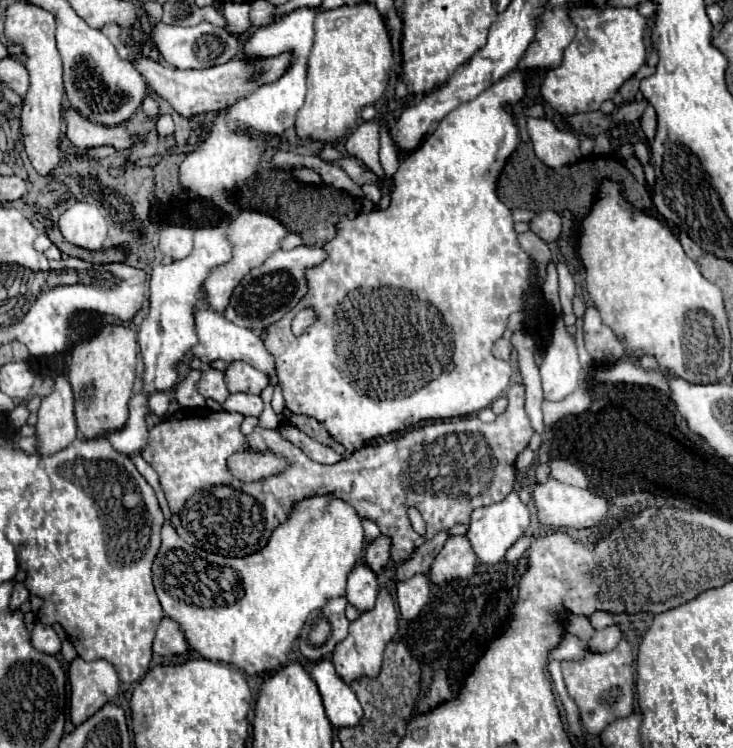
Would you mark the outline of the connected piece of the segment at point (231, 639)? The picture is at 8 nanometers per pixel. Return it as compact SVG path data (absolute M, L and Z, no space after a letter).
M140 454L132 458L138 472L154 488L164 514L162 546L152 566L154 588L164 614L168 618L174 618L174 622L182 626L188 646L202 654L206 660L226 662L244 668L244 672L248 674L268 672L284 664L308 614L322 608L328 600L344 596L346 592L346 576L356 566L356 560L362 556L364 550L364 528L356 510L348 502L334 498L334 494L312 494L310 498L304 498L302 502L298 502L298 506L294 506L290 518L274 530L268 544L260 552L244 558L228 558L190 546L176 534L170 522L170 510L162 486L158 482L158 474L144 462Z

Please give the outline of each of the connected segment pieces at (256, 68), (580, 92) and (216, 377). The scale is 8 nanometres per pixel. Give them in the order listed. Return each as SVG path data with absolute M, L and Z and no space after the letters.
M282 54L278 58L270 58L270 60L260 60L254 64L246 64L244 60L238 58L238 60L230 60L222 66L212 66L206 70L178 70L174 66L164 66L160 62L154 62L146 56L140 56L134 62L134 66L144 76L144 80L152 86L152 90L156 94L160 94L162 98L166 98L172 104L172 108L186 120L190 120L194 116L210 114L210 112L226 110L238 98L256 90L256 86L266 84L266 82L274 82L276 78L280 78L286 72L288 64L290 64L288 54Z
M574 6L570 12L576 24L576 36L564 50L564 62L558 68L546 72L542 84L544 100L560 114L572 116L574 112L598 110L602 102L610 100L618 88L632 78L646 60L644 32L646 18L632 8L606 8L596 10L592 6Z
M212 368L202 372L202 378L198 382L198 390L204 398L212 398L220 404L230 396L230 390L228 390L226 380L224 380L224 372L212 370Z

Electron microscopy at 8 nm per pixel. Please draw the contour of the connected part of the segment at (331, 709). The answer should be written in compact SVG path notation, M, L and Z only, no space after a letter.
M322 658L312 664L312 678L318 684L324 710L332 726L354 726L362 718L362 706L354 690L338 676L334 664Z

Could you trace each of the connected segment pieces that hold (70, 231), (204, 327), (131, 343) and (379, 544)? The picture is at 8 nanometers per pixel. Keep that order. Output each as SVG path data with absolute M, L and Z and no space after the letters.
M88 202L68 204L60 214L58 228L70 244L86 250L102 250L108 234L106 216Z
M200 308L196 312L196 330L198 330L198 346L192 348L192 354L202 360L202 362L214 362L214 360L226 360L226 362L236 362L242 360L262 372L266 372L268 376L276 376L274 370L274 356L266 350L262 338L248 328L240 328L232 322L228 322L222 314L212 312L208 308Z
M104 324L98 328L94 336L74 346L68 378L76 400L74 414L76 414L78 432L84 438L102 436L126 424L128 400L132 396L132 384L134 384L136 358L138 358L136 330L122 324Z
M380 534L378 538L374 538L368 548L366 548L366 564L378 572L380 568L384 568L390 562L390 550L392 550L392 542L390 536Z

